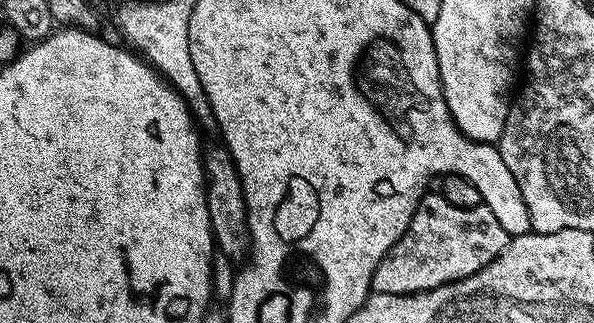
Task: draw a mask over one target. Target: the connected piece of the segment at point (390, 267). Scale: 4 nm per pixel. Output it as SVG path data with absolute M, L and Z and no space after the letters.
M425 192L402 239L378 263L372 276L372 293L425 293L427 289L460 281L498 259L509 240L508 232L487 205L454 207L439 192Z

